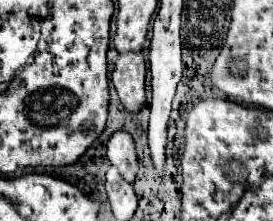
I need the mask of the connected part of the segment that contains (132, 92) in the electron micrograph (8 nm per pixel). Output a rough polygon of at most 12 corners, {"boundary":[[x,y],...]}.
{"boundary":[[142,53],[118,55],[112,73],[120,103],[136,115],[146,103]]}

